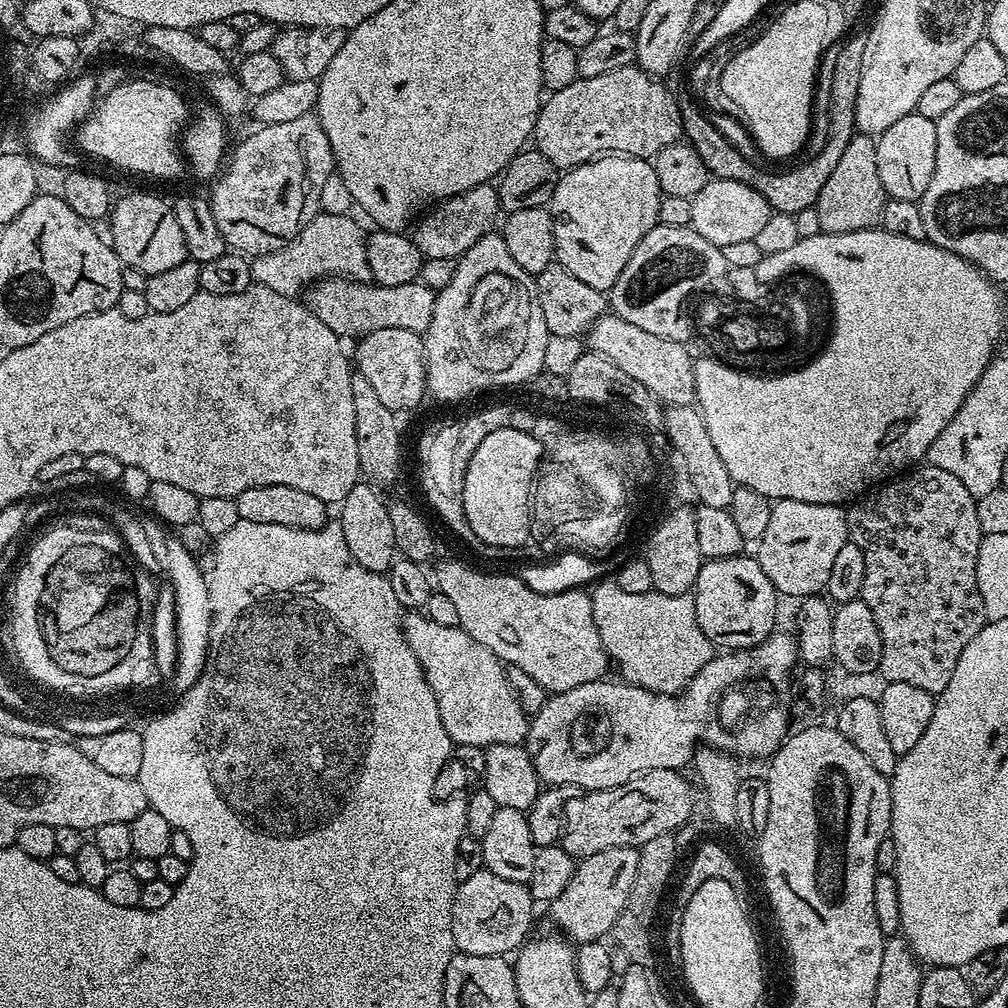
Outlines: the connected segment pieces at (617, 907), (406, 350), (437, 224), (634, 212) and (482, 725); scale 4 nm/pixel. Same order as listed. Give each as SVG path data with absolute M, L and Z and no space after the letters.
M626 846L583 857L577 863L566 890L562 890L562 894L550 902L552 920L561 928L559 931L577 945L600 940L607 932L609 935L615 929L618 918L630 898L634 874L638 874L639 861L639 851Z
M404 329L374 330L359 337L356 345L354 364L359 375L364 376L370 386L374 386L379 400L390 411L403 414L407 408L416 408L423 402L428 387L428 371L424 365L421 333Z
M493 183L479 184L462 194L451 196L427 211L415 225L412 232L415 245L420 252L427 255L442 255L452 259L459 259L478 242L486 233L495 229L502 209L497 190Z
M605 154L577 168L567 169L560 177L550 205L556 243L555 259L563 268L570 270L574 278L586 282L586 286L594 286L594 290L605 294L611 293L614 282L618 282L618 274L622 274L622 270L626 270L626 262L630 262L630 254L634 254L638 242L642 242L642 238L646 238L646 234L657 224L661 195L655 167L638 156Z
M412 610L403 617L402 627L404 637L414 650L418 662L424 671L426 682L434 692L438 704L438 714L442 716L442 726L446 726L446 734L450 734L453 745L473 744L476 748L484 748L490 744L519 744L525 743L529 713L522 710L512 687L508 685L508 675L505 665L482 642L474 642L470 634L466 634L459 626L438 626L430 617Z

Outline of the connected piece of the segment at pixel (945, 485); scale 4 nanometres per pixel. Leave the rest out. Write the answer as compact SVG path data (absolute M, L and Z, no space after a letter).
M920 466L881 483L875 490L861 495L847 509L851 543L856 544L858 550L862 550L862 558L866 558L866 578L859 599L870 606L878 622L882 634L878 672L889 684L910 682L910 686L918 686L918 690L933 694L946 690L954 675L954 666L958 666L958 657L962 650L966 650L966 642L985 626L982 594L978 594L976 577L982 535L976 501L977 497L972 496L954 474Z

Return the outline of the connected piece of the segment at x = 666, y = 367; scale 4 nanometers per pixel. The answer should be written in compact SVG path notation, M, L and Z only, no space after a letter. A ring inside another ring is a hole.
M605 314L588 329L586 344L591 351L610 358L614 366L622 366L624 373L642 382L642 386L646 386L646 390L650 390L665 405L692 404L695 401L694 356L684 349L687 347L681 341L658 338L658 334L649 334L647 330L634 326L634 322L626 322L626 318Z

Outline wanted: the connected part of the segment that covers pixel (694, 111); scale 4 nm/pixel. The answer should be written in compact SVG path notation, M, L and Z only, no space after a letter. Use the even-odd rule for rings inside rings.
M864 34L852 36L848 41L844 40L840 44L838 63L834 66L834 87L830 89L828 139L824 141L822 154L805 159L803 161L805 164L800 164L797 168L790 169L789 172L767 172L766 169L759 168L759 163L743 157L722 136L721 131L711 122L709 113L703 112L696 105L695 98L688 92L679 93L678 96L684 127L683 139L694 150L698 150L702 162L706 162L709 177L726 182L742 182L758 190L758 194L766 198L773 212L785 212L793 216L798 210L815 208L818 194L822 194L822 186L826 186L826 178L830 178L834 166L838 166L846 146L850 146L850 138L857 135L856 103L858 102L858 84L862 82L862 54L866 54L866 35Z

